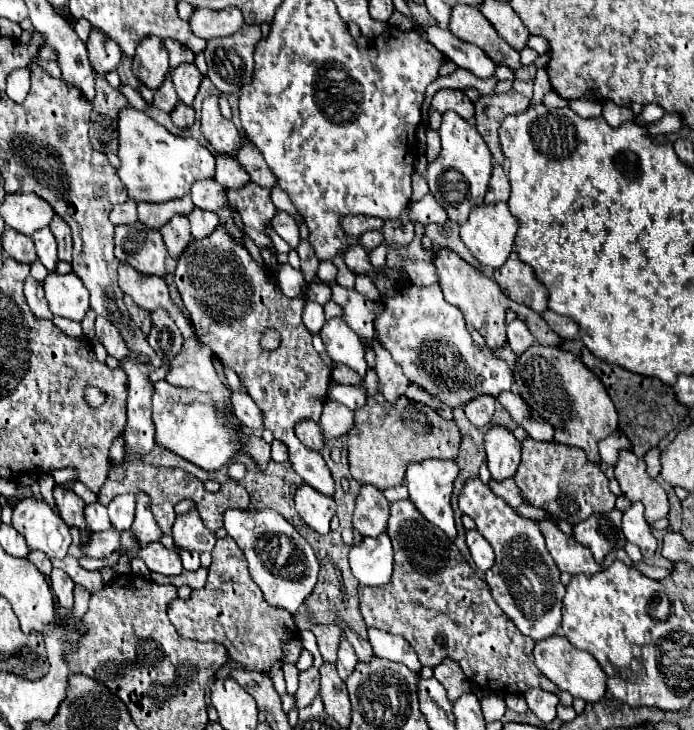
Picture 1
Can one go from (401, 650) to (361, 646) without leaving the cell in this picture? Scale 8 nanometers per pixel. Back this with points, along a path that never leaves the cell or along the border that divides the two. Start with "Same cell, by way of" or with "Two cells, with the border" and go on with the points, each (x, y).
Two cells, with the border (368, 640), (372, 645), (374, 657)

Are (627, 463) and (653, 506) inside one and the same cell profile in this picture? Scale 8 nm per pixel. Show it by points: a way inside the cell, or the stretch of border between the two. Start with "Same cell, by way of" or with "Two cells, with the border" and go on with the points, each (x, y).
Same cell, by way of (640, 484)

